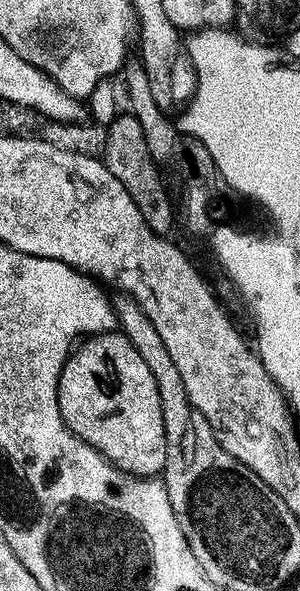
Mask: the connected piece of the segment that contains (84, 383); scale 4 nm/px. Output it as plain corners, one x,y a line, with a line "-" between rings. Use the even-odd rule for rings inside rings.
119,330
85,338
69,354
58,381
58,409
69,429
103,459
110,460
125,476
156,477
163,472
166,465
166,433
162,425
158,385
138,349
134,349
134,345
130,345
128,338

